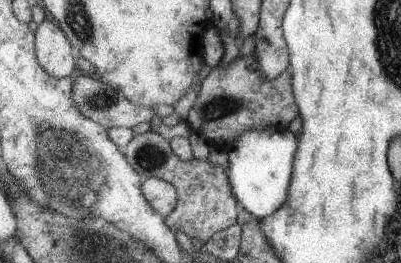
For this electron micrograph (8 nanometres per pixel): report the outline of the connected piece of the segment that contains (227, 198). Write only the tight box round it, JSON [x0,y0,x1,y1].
[122,131,239,243]

